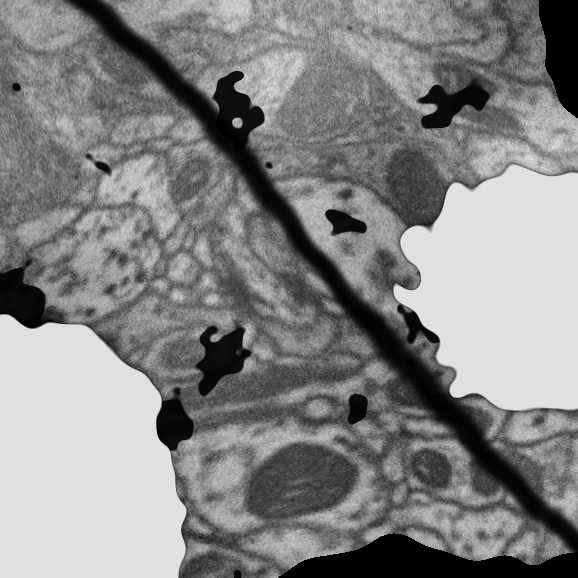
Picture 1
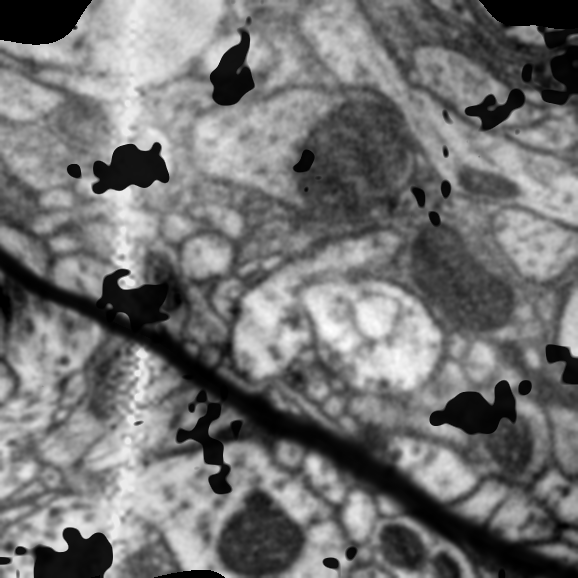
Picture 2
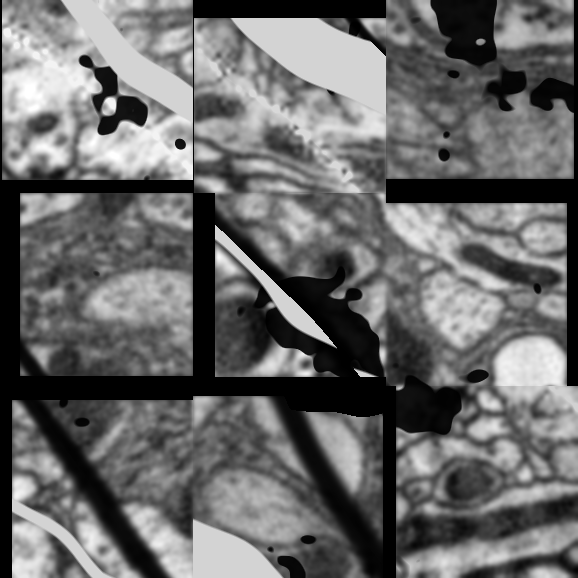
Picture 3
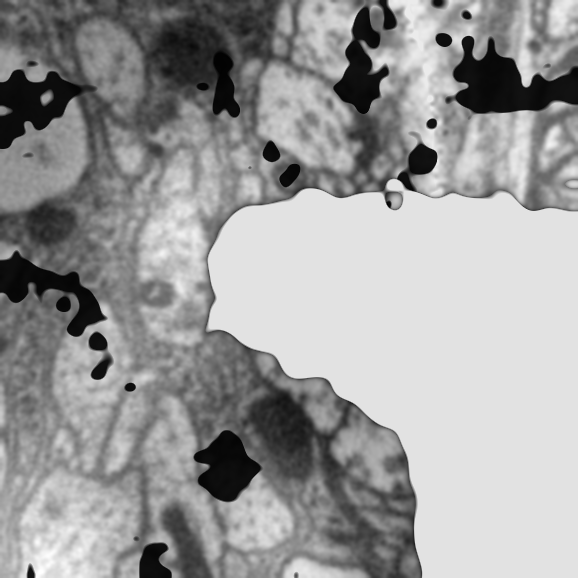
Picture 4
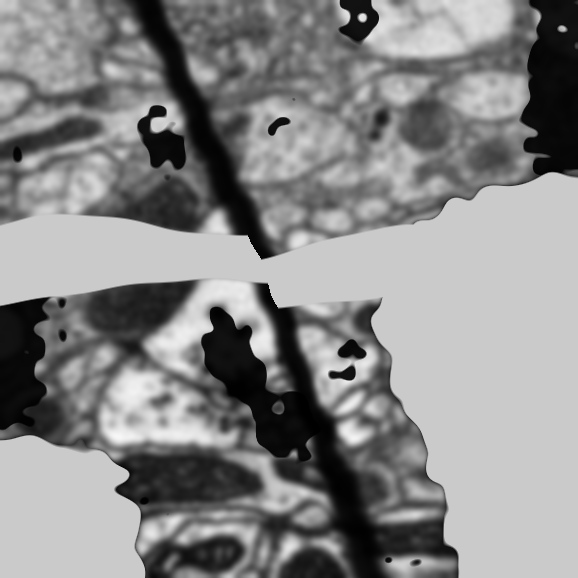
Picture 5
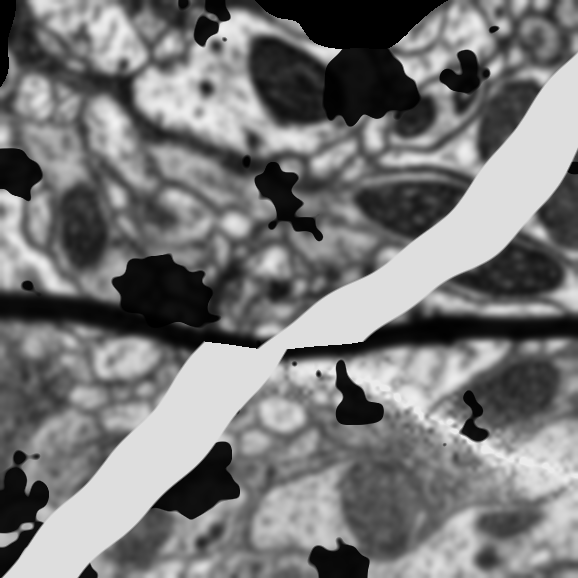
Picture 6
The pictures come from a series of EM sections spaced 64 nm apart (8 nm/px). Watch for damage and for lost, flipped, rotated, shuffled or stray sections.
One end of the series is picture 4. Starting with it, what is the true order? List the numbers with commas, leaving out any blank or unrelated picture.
4, 3, 5, 1, 6, 2

